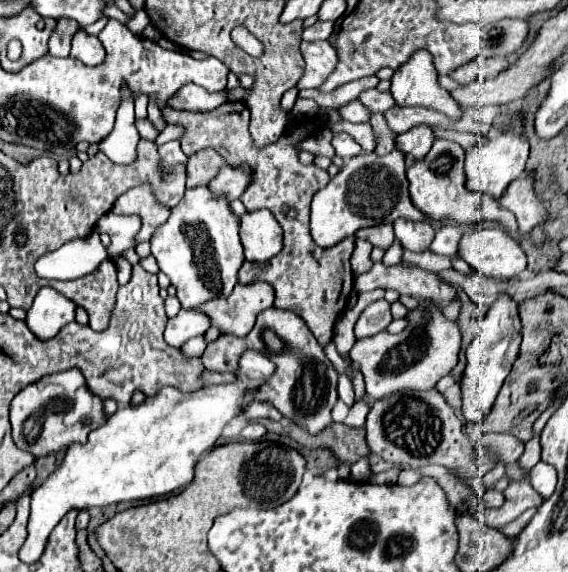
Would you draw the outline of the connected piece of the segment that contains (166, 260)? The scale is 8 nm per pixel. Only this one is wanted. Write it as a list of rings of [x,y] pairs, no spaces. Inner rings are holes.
[[[195,187],[185,191],[185,197],[171,209],[171,217],[153,233],[151,253],[159,269],[175,285],[181,305],[201,305],[211,299],[228,297],[233,291],[237,271],[245,261],[239,221],[241,217],[233,213],[231,201],[225,201],[221,193]]]

